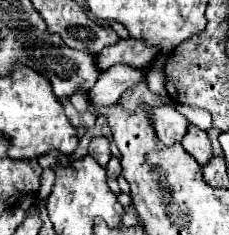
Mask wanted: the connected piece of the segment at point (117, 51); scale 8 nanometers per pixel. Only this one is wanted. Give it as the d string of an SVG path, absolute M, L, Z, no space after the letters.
M120 39L116 45L112 47L106 47L98 53L98 67L104 71L112 65L118 65L118 63L126 63L126 65L132 65L132 67L148 67L148 63L152 63L156 57L158 57L160 49L156 47L148 47L146 41L142 39Z

